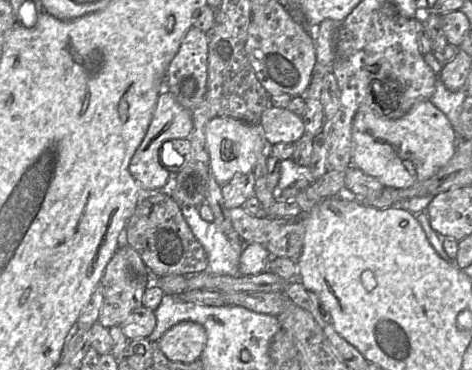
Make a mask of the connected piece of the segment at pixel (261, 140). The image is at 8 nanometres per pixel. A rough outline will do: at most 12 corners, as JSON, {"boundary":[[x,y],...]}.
{"boundary":[[230,117],[206,124],[210,173],[221,186],[253,172],[266,139]]}

